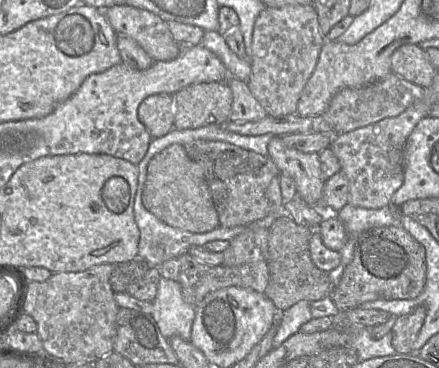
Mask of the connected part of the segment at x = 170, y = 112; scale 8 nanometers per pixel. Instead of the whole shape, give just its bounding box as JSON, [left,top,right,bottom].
[138,94,174,138]

